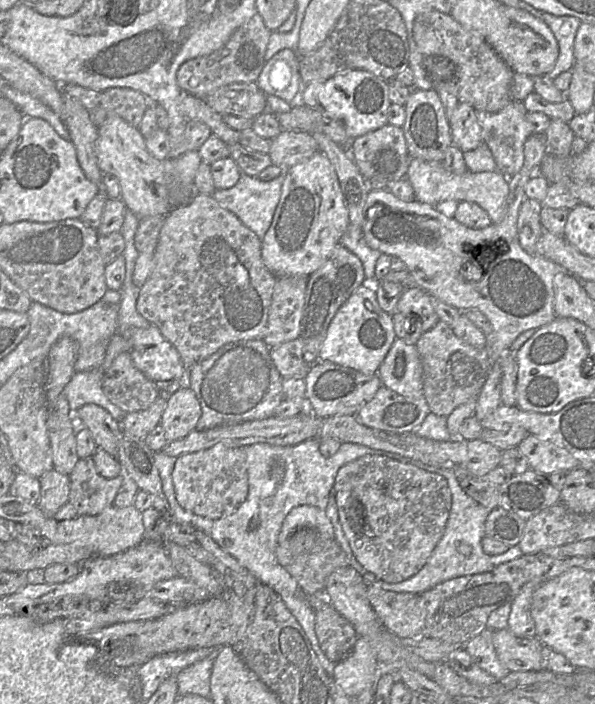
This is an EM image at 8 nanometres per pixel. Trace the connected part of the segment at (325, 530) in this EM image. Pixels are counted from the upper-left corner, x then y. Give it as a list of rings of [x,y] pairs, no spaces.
[[[302,505],[293,508],[285,517],[278,535],[278,544],[304,527],[315,528],[324,536],[334,538],[334,529],[325,510],[315,506]]]

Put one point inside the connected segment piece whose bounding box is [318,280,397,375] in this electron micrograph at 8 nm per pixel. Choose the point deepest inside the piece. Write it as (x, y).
(360, 335)

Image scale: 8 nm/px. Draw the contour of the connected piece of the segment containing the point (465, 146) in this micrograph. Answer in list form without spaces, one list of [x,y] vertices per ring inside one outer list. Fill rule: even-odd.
[[[459,102],[449,125],[452,144],[462,152],[474,150],[483,142],[477,111],[470,104]]]

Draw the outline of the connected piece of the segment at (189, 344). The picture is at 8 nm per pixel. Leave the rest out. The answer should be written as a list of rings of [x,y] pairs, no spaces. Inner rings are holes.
[[[195,193],[189,203],[172,208],[165,216],[154,252],[154,269],[145,284],[140,288],[136,308],[150,323],[155,324],[162,335],[175,346],[187,373],[196,363],[208,358],[228,343],[250,339],[263,340],[267,329],[268,313],[277,277],[263,263],[261,244],[261,240],[256,233],[246,227],[234,213],[222,207],[212,195]]]

